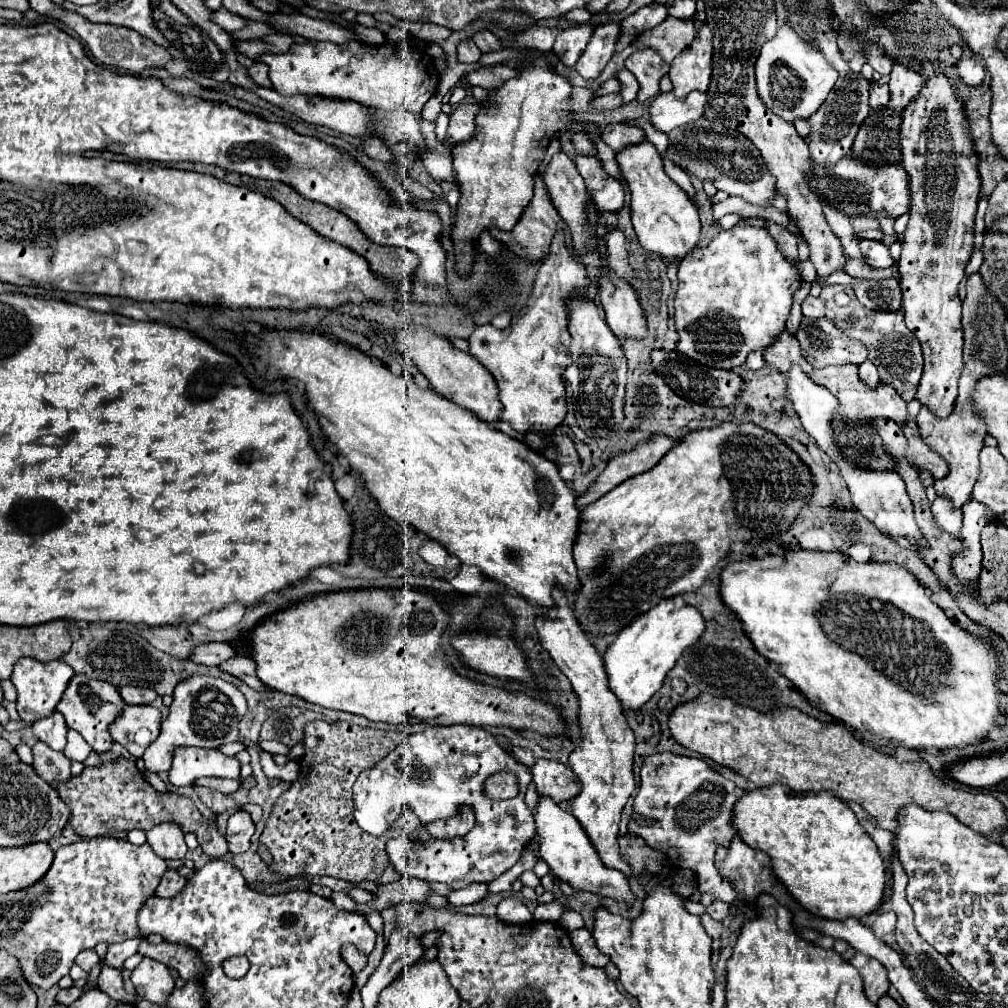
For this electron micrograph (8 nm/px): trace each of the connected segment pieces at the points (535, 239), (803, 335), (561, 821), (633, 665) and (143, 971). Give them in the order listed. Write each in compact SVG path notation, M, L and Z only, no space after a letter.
M558 139L552 141L545 152L540 167L538 167L538 173L536 173L536 177L534 177L534 197L532 197L532 201L528 203L528 207L524 209L524 213L522 213L522 217L518 219L518 223L514 225L514 229L512 229L512 231L502 231L502 229L498 229L498 227L496 227L496 229L490 227L490 233L492 233L498 241L506 243L506 245L512 247L518 255L528 257L528 259L532 259L532 261L540 261L540 259L544 259L544 257L548 255L548 247L550 247L552 235L556 233L556 227L558 227L558 225L564 225L562 219L560 219L560 215L558 215L558 211L556 211L556 207L552 205L550 197L548 197L548 191L546 191L544 181L542 181L542 174L546 165L551 161L552 157L560 151L562 151L560 141Z
M802 317L796 337L800 341L804 359L814 367L844 363L860 365L868 357L866 345L848 337L828 317L818 317L816 321Z
M540 797L536 807L534 807L534 823L536 823L536 835L538 835L538 843L540 843L540 857L548 863L550 871L560 877L562 881L566 881L572 889L582 889L582 891L592 891L604 897L612 897L616 901L632 901L634 895L628 887L628 879L624 873L606 867L592 841L588 839L586 831L582 829L582 825L576 821L576 817L572 813L566 813L558 807L558 803L554 803L550 797Z
M670 597L662 599L648 613L638 615L630 625L626 625L604 653L604 667L608 673L610 689L622 701L622 707L642 707L660 689L676 659L702 637L704 629L704 617L696 607L676 605Z
M142 957L140 965L132 971L130 981L134 983L142 999L148 999L156 1005L164 1003L170 991L174 989L174 979L170 969L164 963L154 961L152 957Z

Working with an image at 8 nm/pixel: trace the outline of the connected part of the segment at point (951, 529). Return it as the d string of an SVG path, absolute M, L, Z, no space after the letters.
M938 495L932 503L932 513L940 527L952 537L960 535L962 529L962 507L952 507L952 499L948 495Z

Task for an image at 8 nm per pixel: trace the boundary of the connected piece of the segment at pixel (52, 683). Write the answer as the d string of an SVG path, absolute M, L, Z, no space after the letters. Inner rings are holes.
M22 657L14 665L14 673L10 677L12 683L16 685L16 691L18 691L16 707L18 707L20 719L26 721L26 723L32 723L34 719L40 719L40 717L50 715L56 709L62 693L66 691L68 681L72 679L72 675L74 675L74 669L70 665L66 665L62 659L42 663L42 661L32 659L32 657Z

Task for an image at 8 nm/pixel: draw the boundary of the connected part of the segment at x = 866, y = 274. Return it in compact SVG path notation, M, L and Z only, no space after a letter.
M848 257L848 265L844 269L848 275L852 275L854 278L864 278L864 279L885 279L889 277L896 277L901 281L901 275L898 269L898 264L894 264L892 267L885 269L870 269L866 265L862 265L860 261L854 261Z

